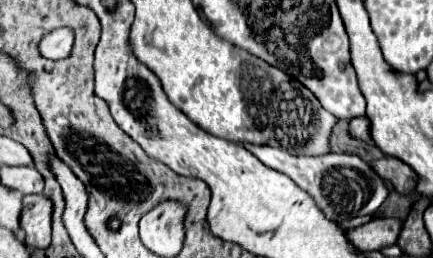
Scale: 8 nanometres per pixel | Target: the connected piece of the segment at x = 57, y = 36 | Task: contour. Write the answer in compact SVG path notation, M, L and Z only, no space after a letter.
M58 28L52 34L46 34L40 42L40 52L50 58L50 60L60 60L70 54L72 38L70 38L70 28Z

